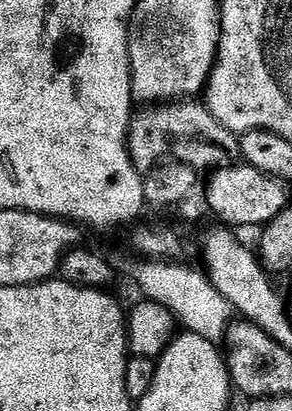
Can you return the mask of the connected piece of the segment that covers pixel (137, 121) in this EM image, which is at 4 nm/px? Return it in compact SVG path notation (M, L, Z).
M170 99L161 107L147 109L150 109L147 113L135 112L131 116L130 130L126 132L130 161L139 173L145 175L167 159L173 159L179 165L187 165L199 171L213 171L231 164L229 151L222 145L213 145L206 134L208 110L201 100Z

